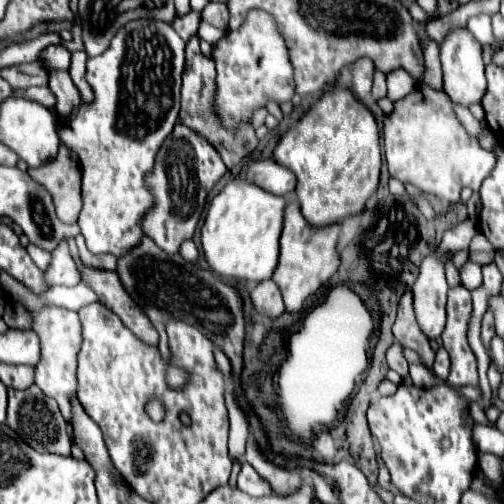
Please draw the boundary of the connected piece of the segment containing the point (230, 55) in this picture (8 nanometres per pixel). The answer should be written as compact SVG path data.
M254 8L246 14L242 26L238 30L226 32L226 60L216 62L216 110L228 128L238 128L242 122L250 122L252 110L264 106L268 100L278 104L292 100L294 96L294 68L290 62L288 46L278 30L276 20Z

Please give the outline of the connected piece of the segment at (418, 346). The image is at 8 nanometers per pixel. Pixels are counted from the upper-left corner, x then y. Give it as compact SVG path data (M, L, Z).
M404 292L404 296L400 298L398 304L398 314L396 314L396 322L392 326L394 338L404 346L404 348L412 348L420 354L422 362L426 368L432 370L432 362L434 362L434 350L428 344L428 338L424 336L424 332L420 330L418 322L416 322L416 314L414 314L414 302L412 302L412 292Z

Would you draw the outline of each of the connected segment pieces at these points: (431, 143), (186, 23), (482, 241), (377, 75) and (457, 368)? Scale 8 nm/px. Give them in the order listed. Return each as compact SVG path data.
M418 84L408 96L394 102L394 110L384 120L384 156L392 178L452 204L460 202L464 186L478 190L496 166L496 154L480 148L478 140L466 132L446 92L428 84Z
M188 12L188 14L176 16L172 20L172 28L178 32L178 36L182 40L188 40L192 34L196 34L198 24L200 24L200 14L198 12Z
M478 234L470 244L470 252L496 252L496 248L484 238L484 234Z
M379 70L374 72L372 95L375 100L379 100L387 95L386 75Z
M456 286L448 292L446 325L442 332L442 345L450 354L450 386L478 386L476 354L468 344L468 324L472 318L470 292Z

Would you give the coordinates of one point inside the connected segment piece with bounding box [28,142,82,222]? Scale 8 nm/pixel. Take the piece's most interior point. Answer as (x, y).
(61, 176)

